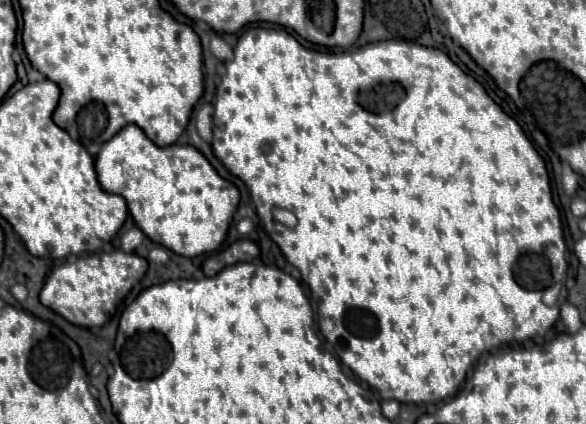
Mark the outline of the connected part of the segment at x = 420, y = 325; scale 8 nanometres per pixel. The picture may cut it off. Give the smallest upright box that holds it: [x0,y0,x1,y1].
[212,27,566,403]

